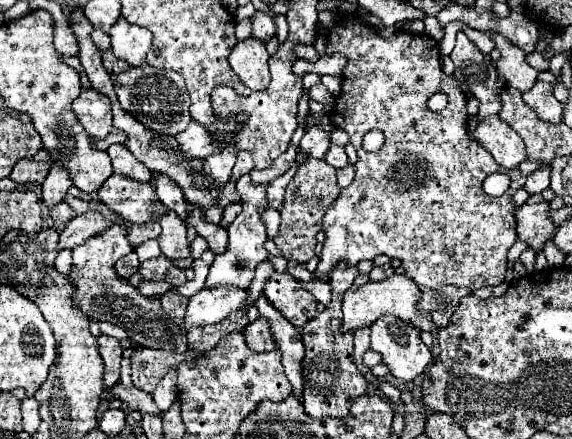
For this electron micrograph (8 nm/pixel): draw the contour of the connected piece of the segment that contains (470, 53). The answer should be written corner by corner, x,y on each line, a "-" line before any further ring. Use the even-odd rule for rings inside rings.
457,32
457,44
451,52
451,60
455,64
455,78
463,82
481,104
477,122
497,114
501,108
501,102
495,94
497,70
485,62
481,50
463,32

